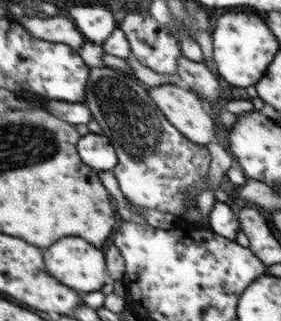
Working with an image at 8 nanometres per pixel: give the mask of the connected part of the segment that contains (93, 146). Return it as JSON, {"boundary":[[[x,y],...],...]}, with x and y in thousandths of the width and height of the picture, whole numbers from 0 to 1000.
{"boundary":[[[313,411],[281,433],[274,474],[310,520],[338,533],[402,530],[420,508],[416,474],[406,455],[367,417]]]}

